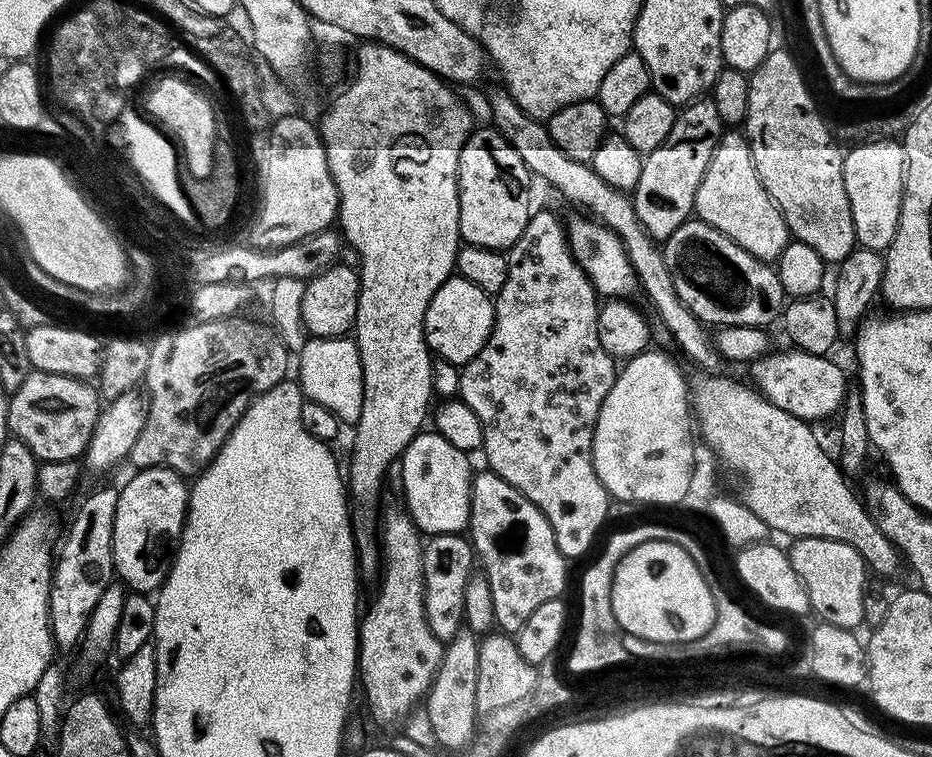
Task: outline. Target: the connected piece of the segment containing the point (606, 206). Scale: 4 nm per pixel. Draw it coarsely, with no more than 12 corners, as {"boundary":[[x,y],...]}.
{"boundary":[[503,87],[491,123],[533,177],[619,234],[663,331],[700,370],[713,333],[674,290],[631,195],[567,156]]}

